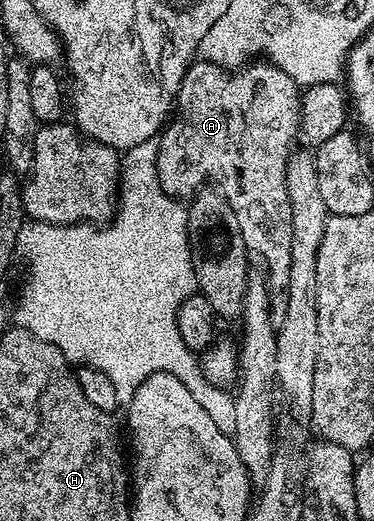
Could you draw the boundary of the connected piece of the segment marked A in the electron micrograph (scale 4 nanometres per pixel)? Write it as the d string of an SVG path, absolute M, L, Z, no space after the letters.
M203 59L193 60L192 64L188 66L188 70L184 72L180 90L176 92L174 116L167 122L166 128L158 137L160 150L156 153L154 164L156 167L156 178L160 181L162 191L173 199L184 199L180 197L188 199L207 182L204 181L207 177L217 177L220 180L220 185L218 184L219 192L223 194L224 200L228 202L229 208L232 209L236 216L236 221L244 221L244 229L248 229L248 233L252 233L252 229L264 229L264 241L272 241L272 233L276 233L276 241L280 241L280 233L288 233L288 220L292 218L290 215L290 199L286 191L286 167L288 166L289 157L294 152L292 144L297 144L298 141L301 92L301 86L296 84L296 80L293 77L286 75L286 71L282 71L267 59L256 59L239 69L231 71Z

